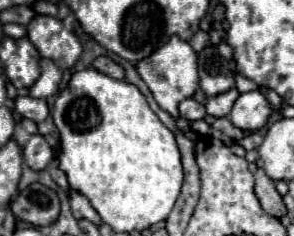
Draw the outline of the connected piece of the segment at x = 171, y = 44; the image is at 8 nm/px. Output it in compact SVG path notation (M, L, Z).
M171 37L163 47L155 49L149 57L141 59L135 63L137 73L141 75L141 79L147 83L147 87L151 89L157 105L161 109L165 109L167 113L171 113L171 117L177 119L177 105L179 101L191 97L197 89L199 77L197 77L197 53L193 51L193 47L179 39L179 37Z

